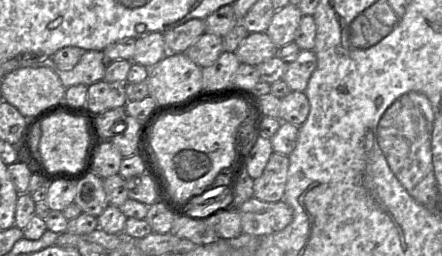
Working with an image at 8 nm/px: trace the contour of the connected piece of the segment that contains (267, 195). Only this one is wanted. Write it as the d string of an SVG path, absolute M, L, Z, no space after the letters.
M273 152L263 174L254 180L254 197L265 202L282 201L288 169L289 157Z

